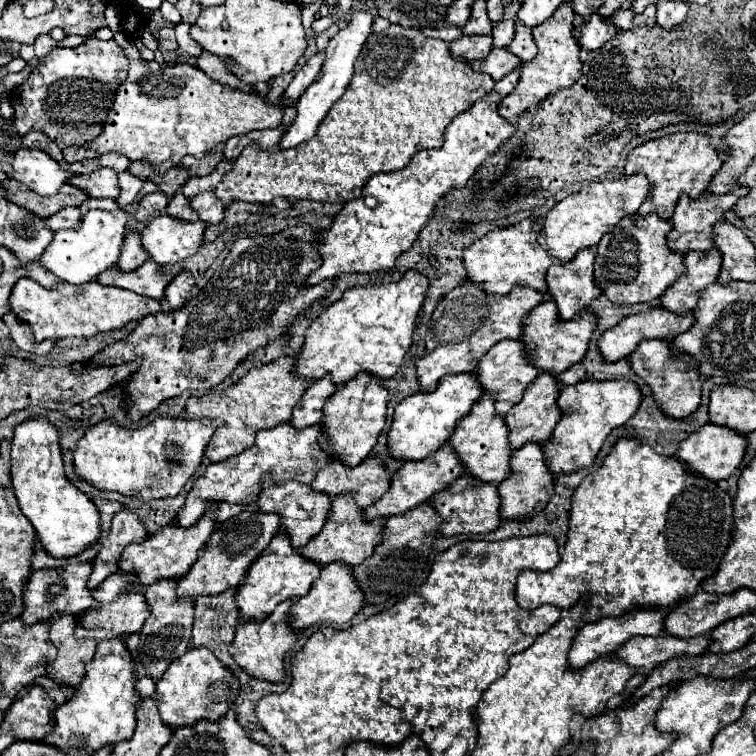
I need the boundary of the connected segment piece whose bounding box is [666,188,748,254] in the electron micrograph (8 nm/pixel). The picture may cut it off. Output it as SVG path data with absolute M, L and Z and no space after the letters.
M736 188L734 192L728 192L724 196L710 196L708 192L700 194L698 198L688 198L688 196L680 196L678 204L676 204L676 212L672 216L672 232L668 234L668 248L672 252L678 254L686 254L690 250L700 250L706 252L712 248L712 226L722 220L722 216L736 204L736 200L740 196L746 196L748 188Z

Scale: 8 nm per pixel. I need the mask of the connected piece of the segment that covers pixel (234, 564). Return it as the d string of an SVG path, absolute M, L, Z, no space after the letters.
M240 512L230 520L218 524L208 542L204 544L204 548L200 550L198 560L196 564L192 564L188 576L184 576L184 580L178 580L176 588L178 598L214 596L230 588L238 588L244 582L250 564L260 556L260 552L270 544L272 536L278 532L278 526L280 526L278 516L264 512L254 512L252 516Z

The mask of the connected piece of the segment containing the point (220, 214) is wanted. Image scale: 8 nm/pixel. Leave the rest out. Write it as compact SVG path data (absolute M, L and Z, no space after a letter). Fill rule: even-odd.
M202 192L192 198L190 208L198 212L198 218L204 224L216 224L224 218L224 206L216 200L214 192Z

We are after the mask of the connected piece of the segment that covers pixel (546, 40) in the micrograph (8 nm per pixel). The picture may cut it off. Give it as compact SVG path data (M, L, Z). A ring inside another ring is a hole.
M564 4L554 12L554 16L550 16L544 24L540 24L532 30L534 42L538 46L538 54L534 56L534 60L522 64L518 86L500 102L498 112L502 118L512 120L514 116L520 116L530 106L540 104L556 90L568 88L580 78L582 62L580 62L580 48L576 48L576 38L572 34L572 18L574 18L574 12L572 12L570 4Z

